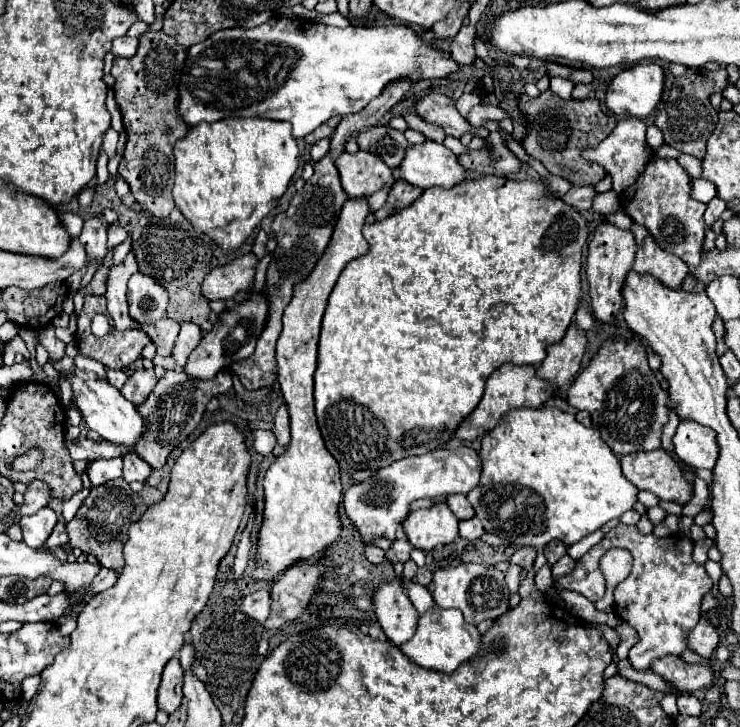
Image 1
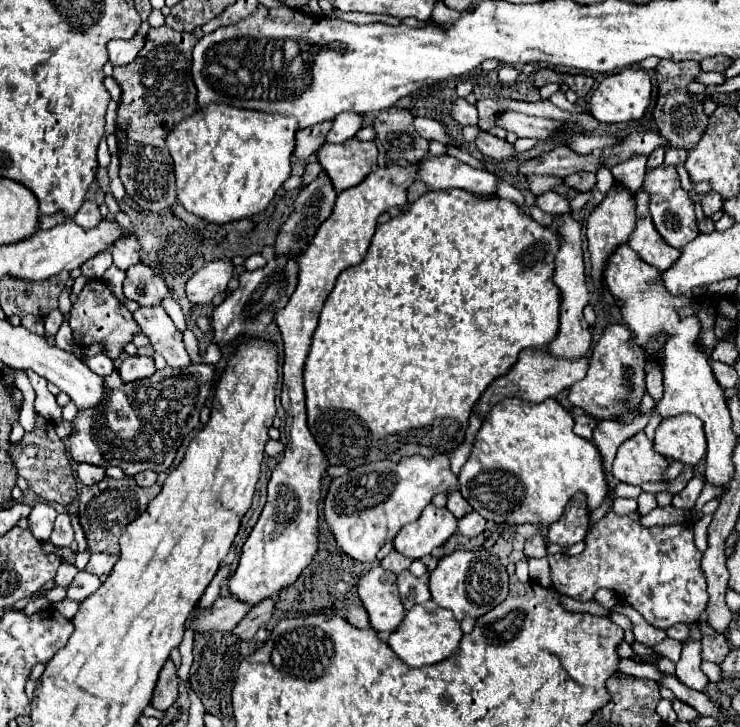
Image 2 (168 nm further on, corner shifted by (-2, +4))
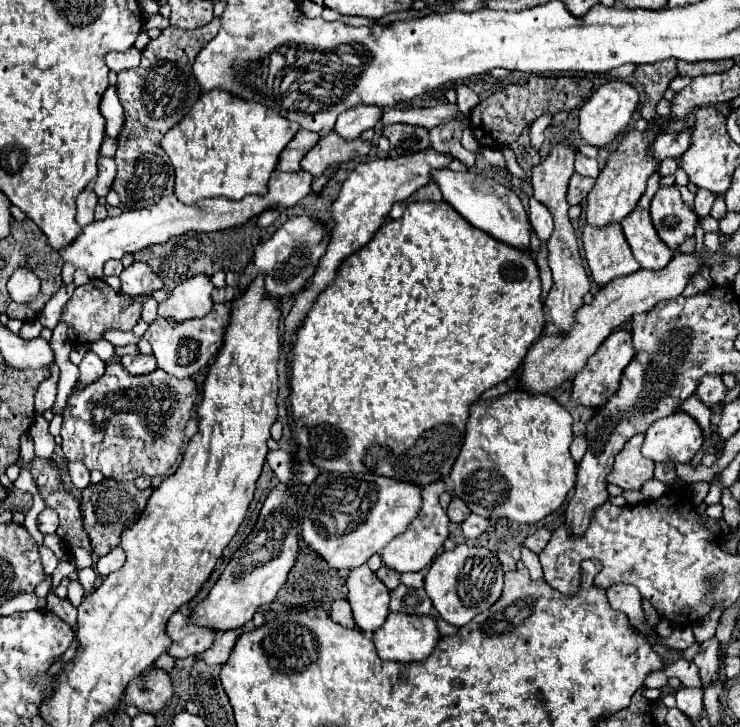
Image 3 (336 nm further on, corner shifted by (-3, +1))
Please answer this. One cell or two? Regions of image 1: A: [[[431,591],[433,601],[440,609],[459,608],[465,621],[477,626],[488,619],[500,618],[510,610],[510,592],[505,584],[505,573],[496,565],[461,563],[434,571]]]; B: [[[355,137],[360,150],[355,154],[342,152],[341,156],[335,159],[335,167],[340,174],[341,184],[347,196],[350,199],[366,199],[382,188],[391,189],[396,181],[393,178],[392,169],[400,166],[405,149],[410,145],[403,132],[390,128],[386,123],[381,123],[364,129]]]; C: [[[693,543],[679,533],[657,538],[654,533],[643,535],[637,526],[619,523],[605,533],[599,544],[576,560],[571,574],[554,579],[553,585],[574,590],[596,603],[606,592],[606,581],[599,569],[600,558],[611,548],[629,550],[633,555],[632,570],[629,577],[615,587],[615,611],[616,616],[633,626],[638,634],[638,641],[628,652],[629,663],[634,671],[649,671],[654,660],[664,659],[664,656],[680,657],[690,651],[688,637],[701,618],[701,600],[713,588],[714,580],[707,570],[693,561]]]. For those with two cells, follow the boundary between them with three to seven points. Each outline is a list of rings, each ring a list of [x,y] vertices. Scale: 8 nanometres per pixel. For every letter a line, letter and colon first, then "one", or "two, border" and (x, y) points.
A: one
B: two, border (360, 149), (378, 156), (392, 168)
C: one

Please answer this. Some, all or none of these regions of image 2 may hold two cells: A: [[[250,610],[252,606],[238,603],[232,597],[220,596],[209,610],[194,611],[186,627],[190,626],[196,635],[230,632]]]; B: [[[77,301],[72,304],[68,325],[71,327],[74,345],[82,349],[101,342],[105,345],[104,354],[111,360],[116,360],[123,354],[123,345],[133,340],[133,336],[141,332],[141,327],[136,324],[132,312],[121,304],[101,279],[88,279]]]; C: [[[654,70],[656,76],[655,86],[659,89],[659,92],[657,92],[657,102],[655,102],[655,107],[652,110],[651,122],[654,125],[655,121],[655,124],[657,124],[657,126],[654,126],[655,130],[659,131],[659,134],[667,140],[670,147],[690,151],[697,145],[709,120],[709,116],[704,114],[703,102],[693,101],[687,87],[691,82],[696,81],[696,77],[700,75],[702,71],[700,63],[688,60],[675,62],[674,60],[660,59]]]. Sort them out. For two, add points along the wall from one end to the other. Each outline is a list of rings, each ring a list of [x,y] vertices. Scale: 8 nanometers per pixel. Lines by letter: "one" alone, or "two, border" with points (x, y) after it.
A: one
B: one
C: one

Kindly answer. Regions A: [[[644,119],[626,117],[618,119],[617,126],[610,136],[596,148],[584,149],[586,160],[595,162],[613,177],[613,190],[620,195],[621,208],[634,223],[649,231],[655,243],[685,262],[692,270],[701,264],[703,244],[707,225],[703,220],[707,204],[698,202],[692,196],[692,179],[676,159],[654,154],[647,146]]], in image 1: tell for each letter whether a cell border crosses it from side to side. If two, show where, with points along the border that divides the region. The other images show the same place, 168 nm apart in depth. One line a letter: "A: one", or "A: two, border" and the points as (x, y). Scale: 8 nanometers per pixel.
A: two, border (653, 152), (633, 182), (620, 194)

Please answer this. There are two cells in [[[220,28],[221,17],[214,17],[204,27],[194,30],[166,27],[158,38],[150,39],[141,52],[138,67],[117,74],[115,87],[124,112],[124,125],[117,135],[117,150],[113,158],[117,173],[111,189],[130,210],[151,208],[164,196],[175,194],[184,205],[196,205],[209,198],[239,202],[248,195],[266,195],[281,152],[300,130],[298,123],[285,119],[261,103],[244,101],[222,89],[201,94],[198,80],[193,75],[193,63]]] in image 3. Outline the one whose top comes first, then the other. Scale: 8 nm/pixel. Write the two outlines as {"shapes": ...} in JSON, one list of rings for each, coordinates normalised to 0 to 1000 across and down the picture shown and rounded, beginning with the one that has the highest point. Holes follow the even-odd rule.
{"shapes":[[[[289,23],[276,37],[262,41],[224,37],[214,52],[203,54],[197,67],[191,72],[191,85],[186,92],[158,102],[159,113],[155,120],[168,154],[168,172],[158,186],[158,206],[153,217],[158,227],[158,238],[150,260],[159,265],[162,278],[176,289],[204,286],[222,270],[236,268],[235,230],[218,202],[218,193],[226,180],[249,164],[272,132],[268,110],[261,103],[261,87],[268,73],[289,54],[297,39],[299,23]]],[[[300,122],[272,129],[265,142],[238,173],[226,180],[218,202],[232,223],[236,237],[238,272],[249,282],[265,282],[276,274],[304,272],[323,278],[335,268],[359,268],[362,250],[380,209],[395,194],[405,172],[381,161],[345,139],[330,139]]]]}

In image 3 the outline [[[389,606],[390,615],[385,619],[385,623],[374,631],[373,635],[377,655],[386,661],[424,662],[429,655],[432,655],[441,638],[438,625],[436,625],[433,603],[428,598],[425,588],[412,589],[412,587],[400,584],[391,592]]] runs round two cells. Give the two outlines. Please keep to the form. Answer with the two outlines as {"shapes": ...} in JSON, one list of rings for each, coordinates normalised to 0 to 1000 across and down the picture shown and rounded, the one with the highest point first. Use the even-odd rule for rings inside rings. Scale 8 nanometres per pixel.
{"shapes":[[[[545,803],[528,814],[526,834],[528,842],[554,846],[574,846],[586,840],[585,829],[578,823],[574,809],[557,810]]],[[[588,840],[574,846],[554,846],[547,843],[528,842],[520,857],[505,868],[504,884],[509,893],[509,901],[522,909],[536,909],[541,912],[573,911],[584,901],[596,872],[589,860]]]]}

